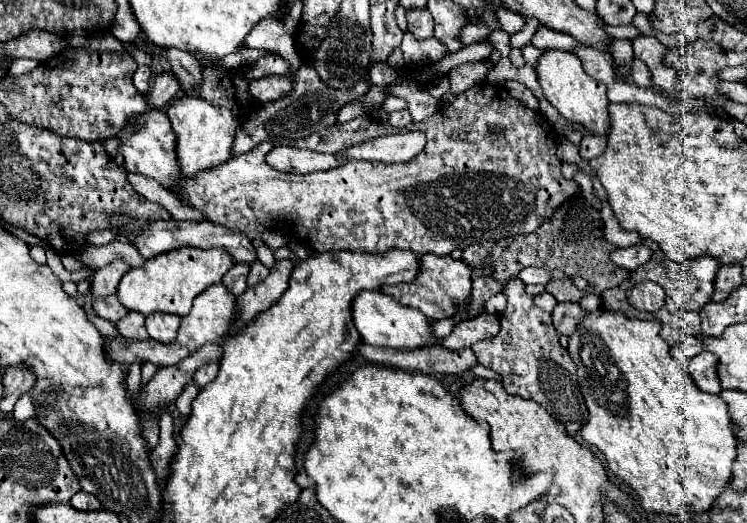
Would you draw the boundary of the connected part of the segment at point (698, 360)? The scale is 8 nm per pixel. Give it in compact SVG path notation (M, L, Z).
M707 351L695 355L685 367L685 371L701 391L713 393L713 395L721 391L721 383L717 383L717 361Z

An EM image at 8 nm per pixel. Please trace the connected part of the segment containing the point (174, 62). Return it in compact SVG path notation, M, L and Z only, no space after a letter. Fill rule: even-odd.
M167 49L165 55L171 63L171 69L173 69L175 77L181 83L181 93L191 95L191 89L199 87L199 83L203 79L199 63L195 61L195 57L191 53L181 51L181 49Z

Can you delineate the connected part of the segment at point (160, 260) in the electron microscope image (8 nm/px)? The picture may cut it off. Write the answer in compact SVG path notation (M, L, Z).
M221 249L169 251L165 255L157 255L157 259L149 259L145 267L129 269L121 277L121 283L117 287L117 299L129 311L137 311L145 317L151 313L171 313L185 317L191 311L191 301L213 283L219 283L231 265L233 259L229 259L229 255L225 255L225 251Z

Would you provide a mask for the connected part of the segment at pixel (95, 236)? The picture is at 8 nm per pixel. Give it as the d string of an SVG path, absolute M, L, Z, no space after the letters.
M95 231L89 235L89 241L93 245L107 245L107 243L113 243L117 239L117 235L113 231Z

